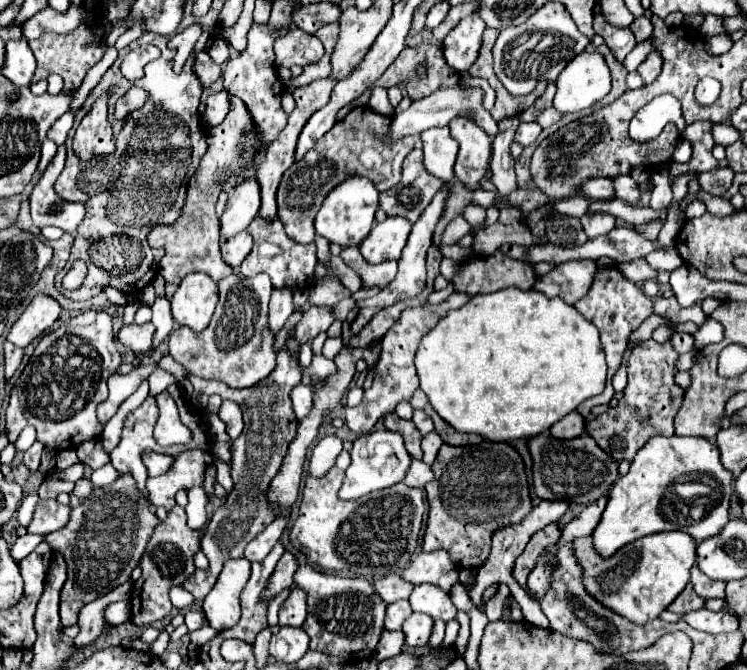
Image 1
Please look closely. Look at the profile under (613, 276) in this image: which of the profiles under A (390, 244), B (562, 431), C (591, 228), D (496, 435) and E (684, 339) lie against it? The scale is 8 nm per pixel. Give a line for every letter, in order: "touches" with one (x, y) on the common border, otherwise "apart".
A: apart
B: touches (580, 414)
C: apart
D: touches (602, 350)
E: apart

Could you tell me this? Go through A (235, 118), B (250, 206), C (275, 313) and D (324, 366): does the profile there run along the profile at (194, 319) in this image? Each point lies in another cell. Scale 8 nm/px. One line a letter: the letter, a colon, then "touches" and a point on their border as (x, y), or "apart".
A: touches (190, 273)
B: apart
C: apart
D: apart

